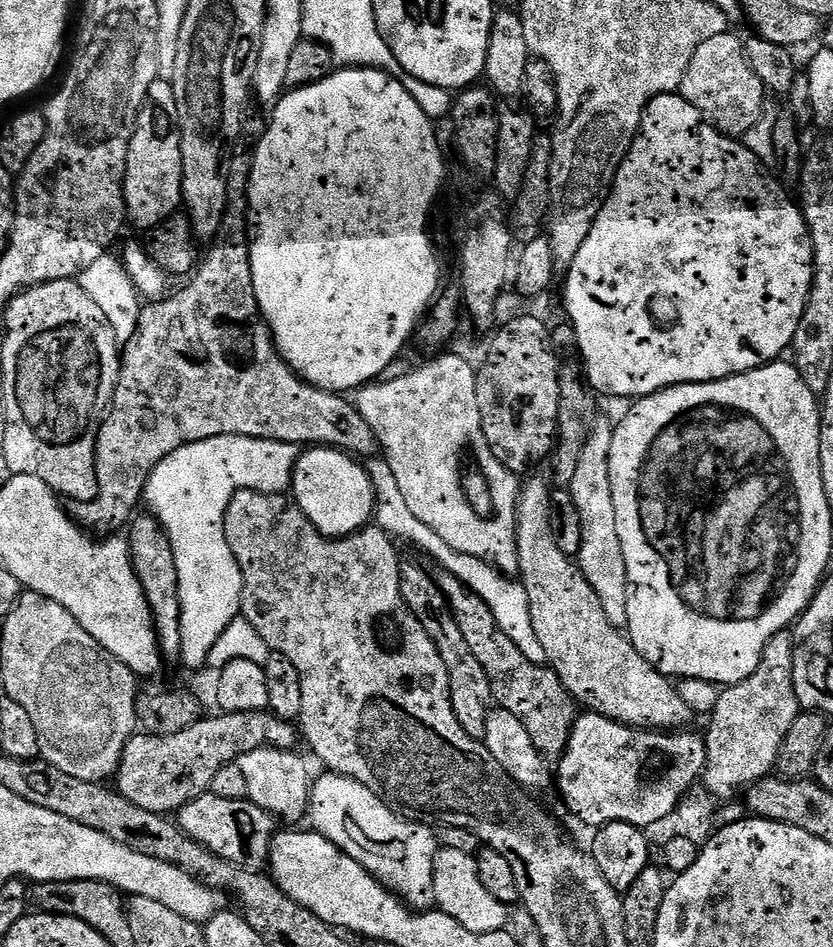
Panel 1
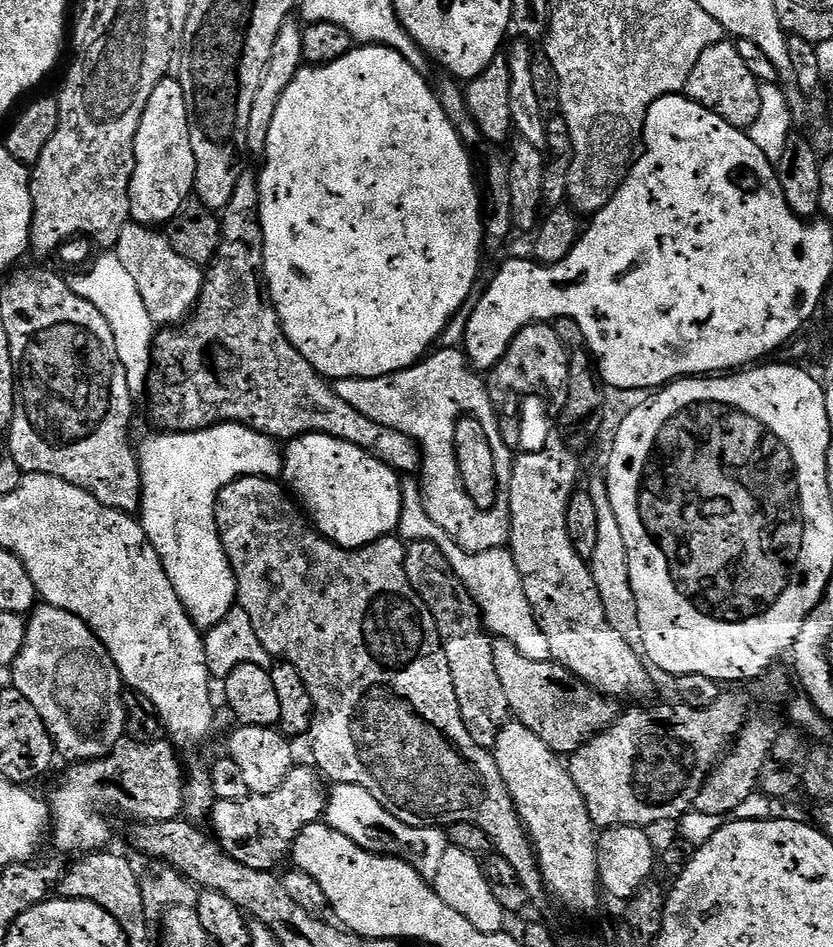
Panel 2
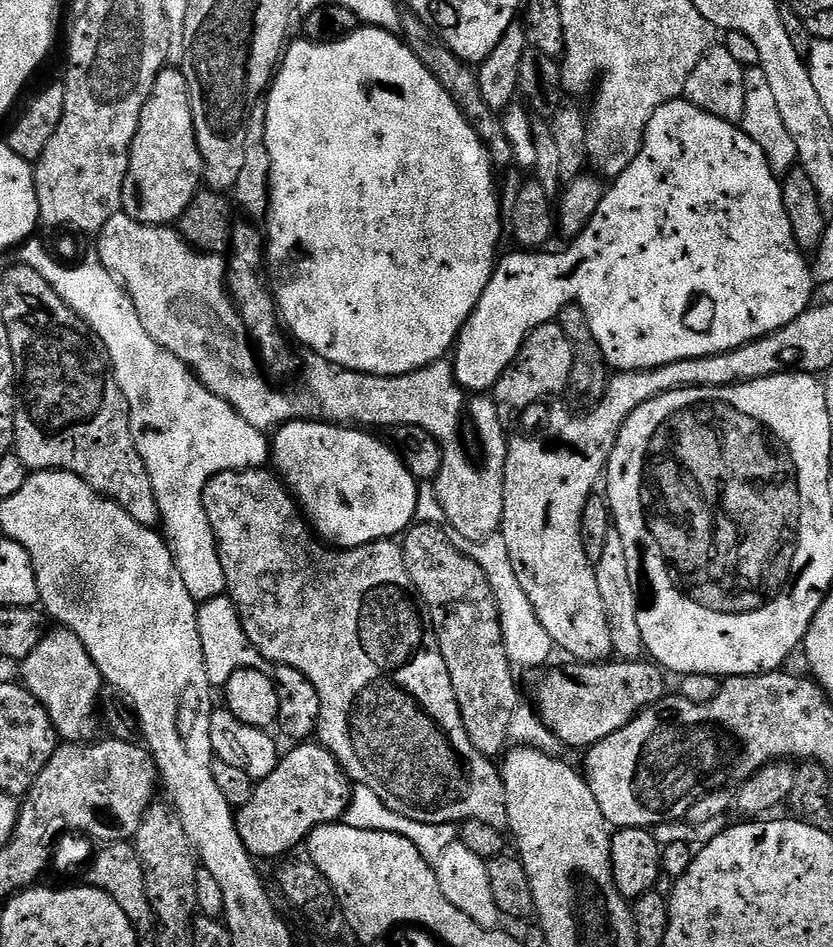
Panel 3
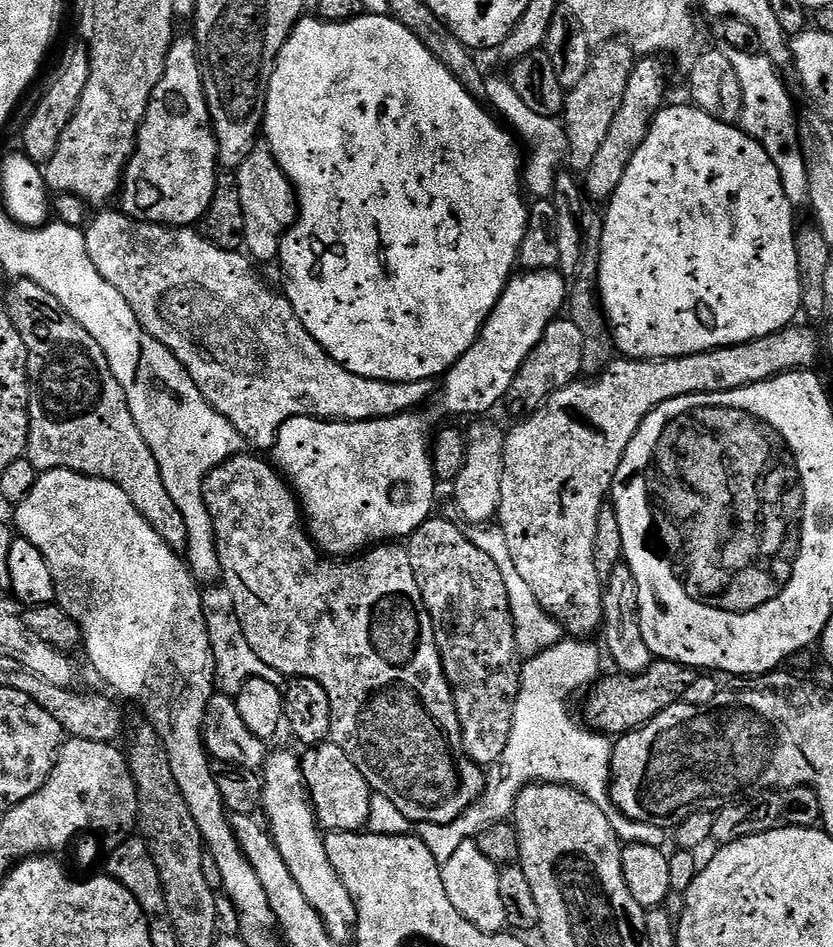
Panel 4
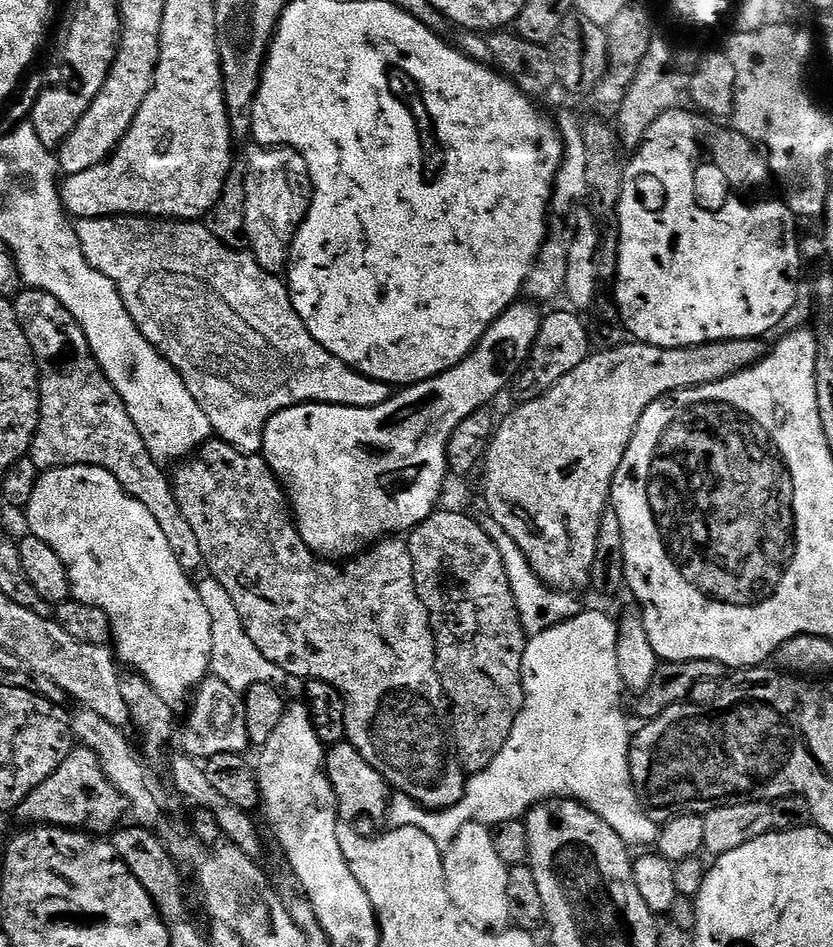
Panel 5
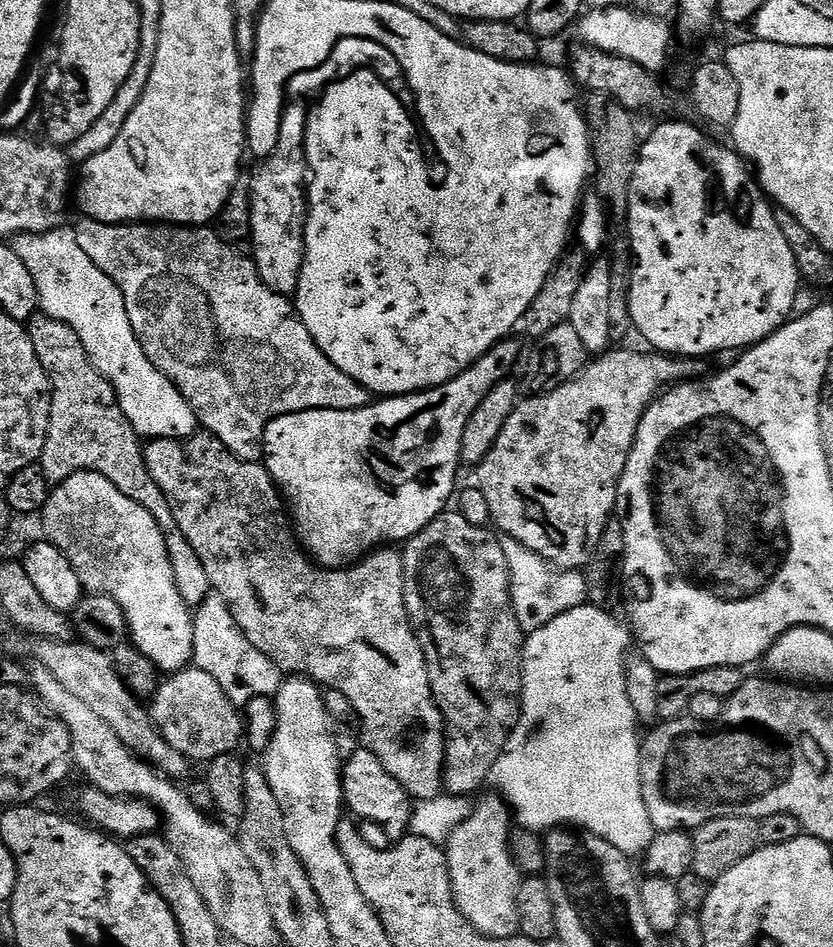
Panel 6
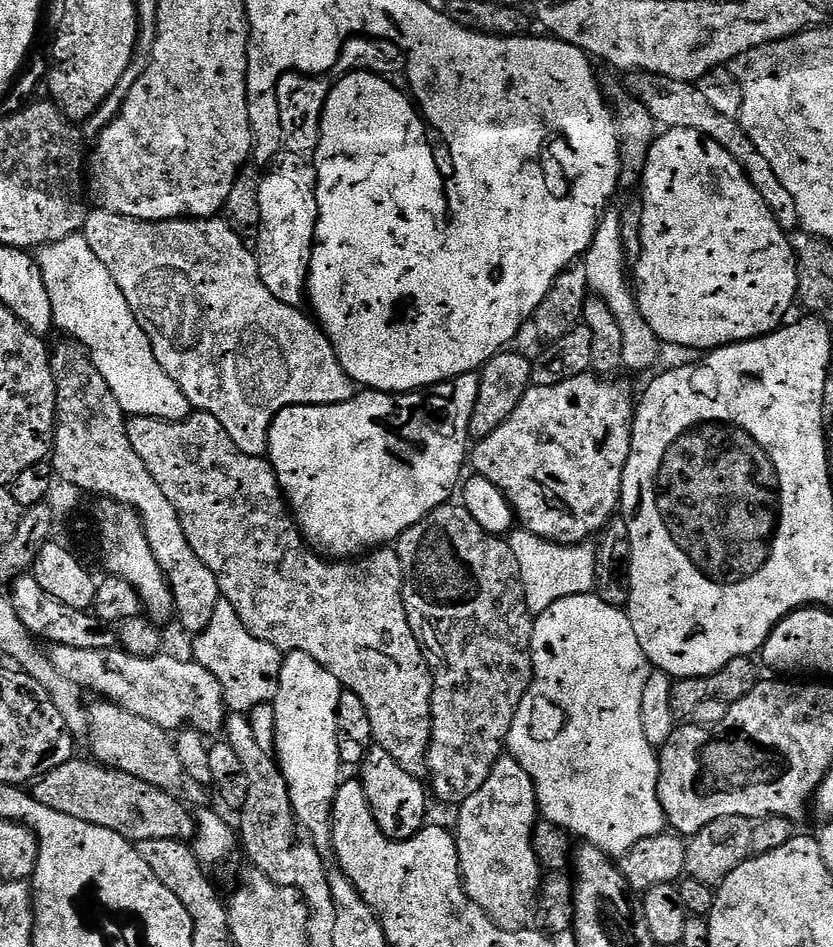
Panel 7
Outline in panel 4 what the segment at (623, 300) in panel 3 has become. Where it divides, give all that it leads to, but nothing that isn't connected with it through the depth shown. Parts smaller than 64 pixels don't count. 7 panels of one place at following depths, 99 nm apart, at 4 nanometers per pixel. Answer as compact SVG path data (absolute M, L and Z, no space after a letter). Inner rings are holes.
M680 104L677 108L661 107L652 118L642 146L630 158L618 190L607 201L608 213L604 216L604 229L600 232L600 296L599 303L612 332L612 344L621 357L629 360L669 360L675 356L689 356L725 348L731 344L745 344L766 334L783 332L802 312L800 283L798 282L798 258L794 250L797 229L792 228L794 205L782 190L782 178L778 178L778 166L770 162L770 154L754 138L744 133L736 124L715 120L701 108ZM521 271L509 279L508 285L502 290L494 310L484 323L484 329L480 331L480 337L472 343L458 358L453 368L449 368L443 377L444 383L444 408L448 412L457 412L460 416L468 416L471 412L488 412L497 403L503 401L504 395L510 390L510 386L516 377L516 371L526 362L530 350L542 338L546 326L550 321L557 319L560 307L564 304L565 277L559 271Z

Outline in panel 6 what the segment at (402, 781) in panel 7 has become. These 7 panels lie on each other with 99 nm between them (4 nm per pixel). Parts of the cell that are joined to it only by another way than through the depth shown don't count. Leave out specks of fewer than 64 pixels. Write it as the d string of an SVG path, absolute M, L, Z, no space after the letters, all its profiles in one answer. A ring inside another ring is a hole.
M367 746L360 749L342 764L344 782L344 803L353 817L361 816L364 820L373 820L376 824L388 824L388 832L392 838L400 838L409 831L408 823L414 820L414 804L409 793L386 770L376 753Z

